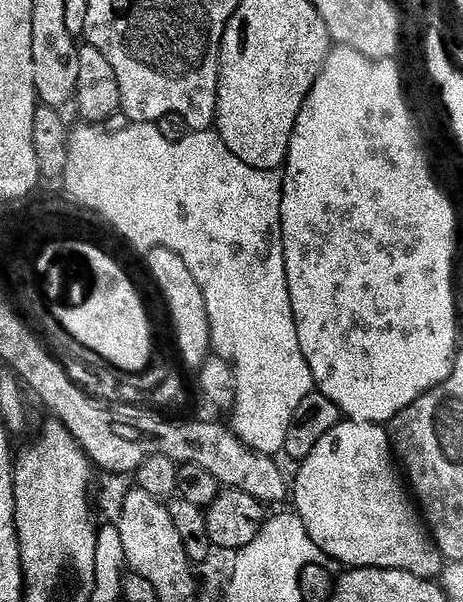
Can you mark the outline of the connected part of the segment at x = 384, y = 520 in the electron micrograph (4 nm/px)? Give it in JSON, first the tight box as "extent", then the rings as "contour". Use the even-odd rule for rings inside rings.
{"extent":[293,420,445,580],"contour":[[[340,420],[335,428],[321,437],[321,440],[317,442],[311,454],[300,461],[297,468],[299,468],[299,471],[296,472],[295,478],[293,474],[293,502],[295,498],[295,506],[293,506],[294,513],[298,514],[300,520],[305,524],[305,528],[309,532],[313,544],[317,544],[317,548],[321,548],[325,551],[336,564],[343,565],[344,562],[344,567],[347,568],[368,566],[369,568],[381,568],[382,570],[400,570],[401,572],[409,572],[413,576],[421,576],[422,578],[430,578],[432,580],[438,579],[440,575],[442,575],[445,565],[443,553],[437,548],[435,539],[431,537],[431,531],[427,529],[424,519],[421,517],[420,511],[413,501],[412,495],[409,493],[408,487],[401,477],[400,467],[393,457],[390,433],[388,433],[382,425],[373,422]]]}

